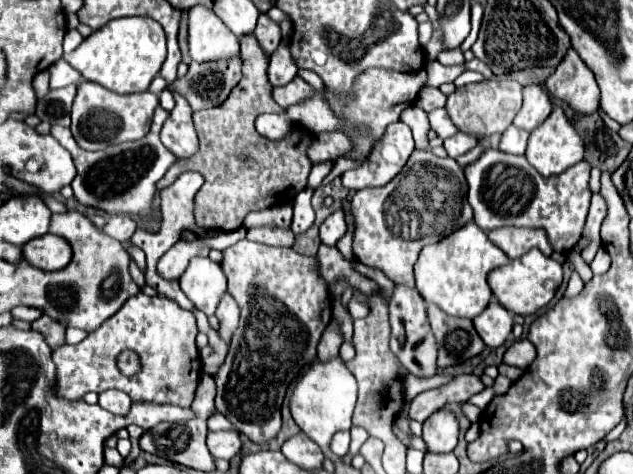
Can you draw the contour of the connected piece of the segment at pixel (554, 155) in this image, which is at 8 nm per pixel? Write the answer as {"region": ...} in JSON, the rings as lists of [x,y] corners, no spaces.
{"region":[[[559,106],[553,108],[551,116],[539,126],[535,128],[535,132],[531,132],[529,136],[529,144],[527,144],[527,152],[525,158],[527,162],[543,176],[555,176],[565,172],[567,168],[571,168],[573,164],[583,160],[583,142],[579,140],[579,134],[575,132],[575,128],[571,126],[571,122],[567,120],[567,116],[563,114],[563,110]]]}

